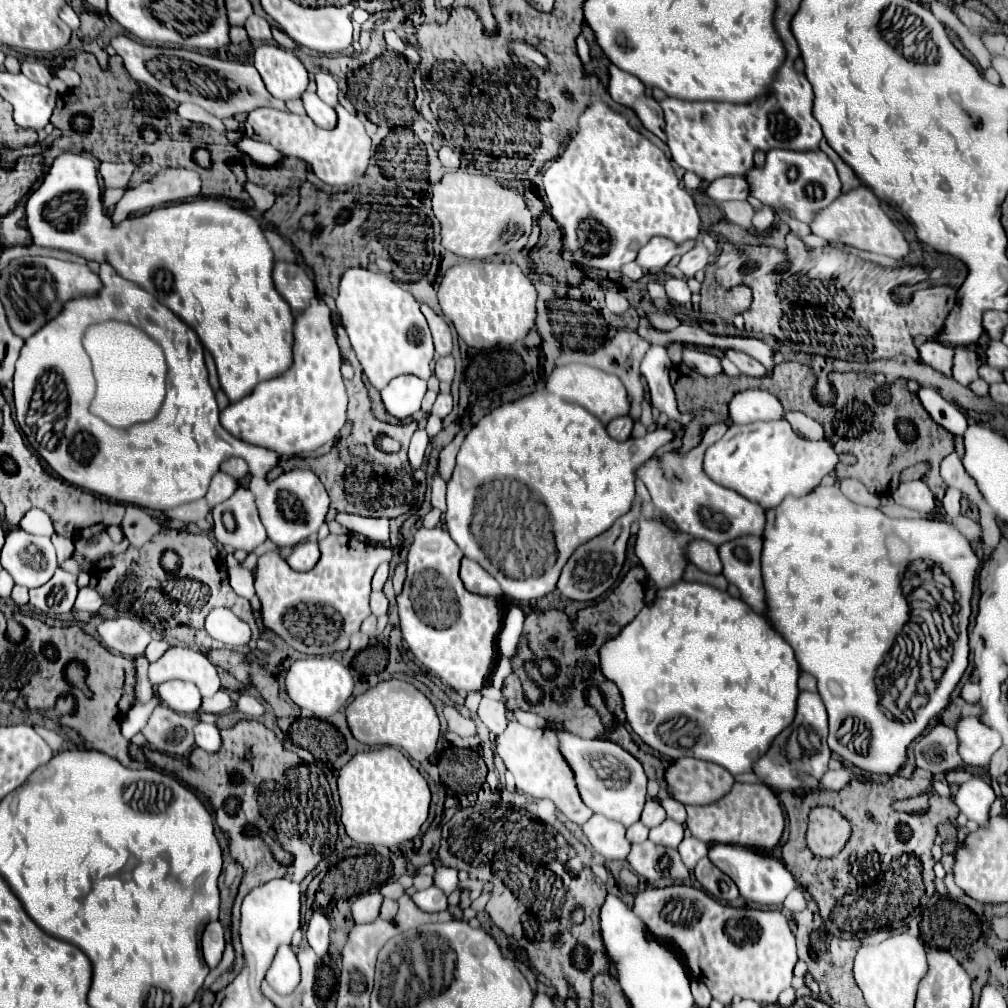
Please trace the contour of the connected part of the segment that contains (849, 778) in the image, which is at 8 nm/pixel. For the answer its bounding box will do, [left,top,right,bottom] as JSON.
[822,767,858,791]

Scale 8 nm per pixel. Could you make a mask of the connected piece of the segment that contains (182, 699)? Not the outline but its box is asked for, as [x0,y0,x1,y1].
[158,681,200,713]

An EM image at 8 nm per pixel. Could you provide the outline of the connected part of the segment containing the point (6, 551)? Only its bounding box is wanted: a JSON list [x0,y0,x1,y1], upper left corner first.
[2,529,56,587]

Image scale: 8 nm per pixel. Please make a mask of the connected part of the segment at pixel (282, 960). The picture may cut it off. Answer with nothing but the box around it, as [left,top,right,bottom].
[266,945,300,993]

